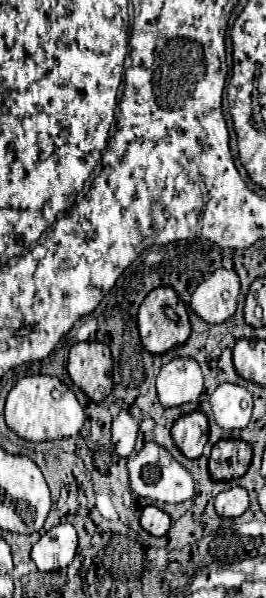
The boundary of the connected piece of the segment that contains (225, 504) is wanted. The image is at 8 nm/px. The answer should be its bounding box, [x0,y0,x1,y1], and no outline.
[216,487,248,517]

